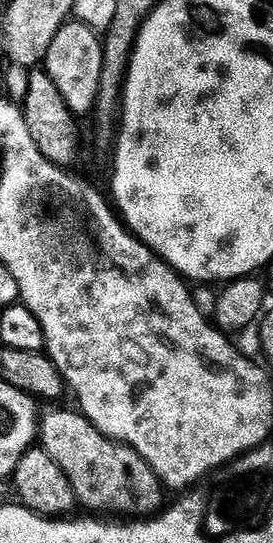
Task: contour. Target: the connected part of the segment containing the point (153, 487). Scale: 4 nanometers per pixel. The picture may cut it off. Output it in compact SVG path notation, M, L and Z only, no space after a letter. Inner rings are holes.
M58 409L40 419L40 445L67 476L77 500L90 511L111 509L111 514L126 515L126 505L138 501L141 507L150 497L164 497L164 486L144 458L126 444L102 434L81 412Z

